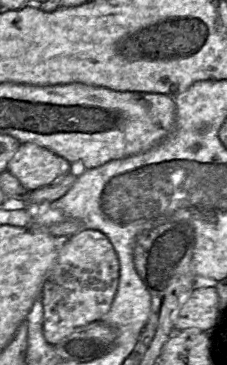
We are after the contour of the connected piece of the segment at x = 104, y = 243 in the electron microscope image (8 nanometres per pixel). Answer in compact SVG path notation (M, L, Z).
M85 229L68 238L43 283L43 334L54 345L75 329L100 320L111 308L120 276L118 256L101 231Z

